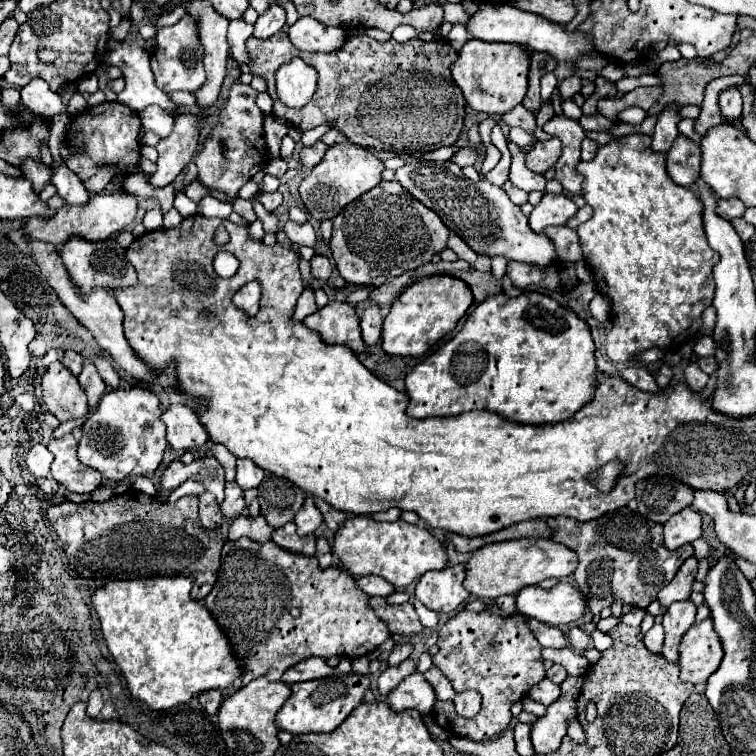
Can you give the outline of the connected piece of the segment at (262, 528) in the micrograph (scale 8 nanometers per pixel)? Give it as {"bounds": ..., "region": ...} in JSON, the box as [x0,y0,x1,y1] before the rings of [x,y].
{"bounds":[228,515,272,543],"region":[[[240,515],[232,521],[230,531],[228,531],[228,539],[236,541],[240,537],[250,537],[258,543],[270,541],[272,535],[272,527],[266,523],[266,519],[262,515],[258,517],[248,517],[248,515]]]}

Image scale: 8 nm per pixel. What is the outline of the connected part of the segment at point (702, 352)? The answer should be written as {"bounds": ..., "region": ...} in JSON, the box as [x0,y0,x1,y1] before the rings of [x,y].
{"bounds":[694,335,716,357],"region":[[[702,335],[702,337],[698,337],[698,341],[694,343],[694,353],[700,355],[700,357],[714,355],[714,351],[716,351],[716,345],[714,345],[714,341],[712,341],[710,335]]]}

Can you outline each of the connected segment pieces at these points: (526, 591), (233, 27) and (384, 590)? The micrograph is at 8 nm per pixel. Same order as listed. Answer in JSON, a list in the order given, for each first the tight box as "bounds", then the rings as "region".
[{"bounds":[516,581,586,627],"region":[[[560,581],[552,589],[542,589],[538,585],[524,587],[516,597],[522,615],[554,627],[582,619],[586,611],[586,599],[582,599],[582,593],[568,581]]]},{"bounds":[228,19,252,65],"region":[[[236,19],[230,23],[228,27],[228,43],[230,49],[234,53],[234,57],[238,59],[238,63],[250,65],[252,59],[248,59],[248,51],[246,51],[246,39],[252,37],[252,23],[244,23],[242,19]]]},{"bounds":[356,575,394,597],"region":[[[366,575],[366,577],[358,577],[356,583],[360,585],[360,589],[374,597],[374,595],[380,595],[380,597],[388,597],[390,593],[394,593],[394,587],[388,585],[388,581],[384,581],[382,577],[376,577],[376,575]]]}]

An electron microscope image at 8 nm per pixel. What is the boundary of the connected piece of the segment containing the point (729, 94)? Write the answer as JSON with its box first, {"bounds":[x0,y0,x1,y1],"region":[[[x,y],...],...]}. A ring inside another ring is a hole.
{"bounds":[718,87,742,121],"region":[[[728,87],[718,95],[718,101],[720,101],[722,115],[730,121],[738,121],[740,113],[742,113],[742,95],[740,95],[740,91],[736,87]],[[732,99],[736,99],[736,101],[732,101]]]}

